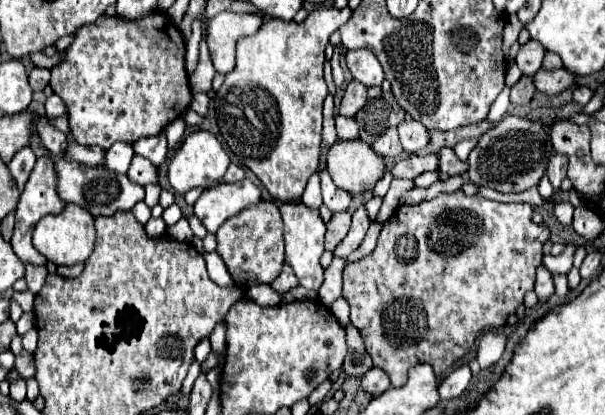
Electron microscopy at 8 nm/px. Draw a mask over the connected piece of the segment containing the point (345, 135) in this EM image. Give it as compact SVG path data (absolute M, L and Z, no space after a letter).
M336 115L336 133L338 133L338 139L356 139L358 123L352 117Z

